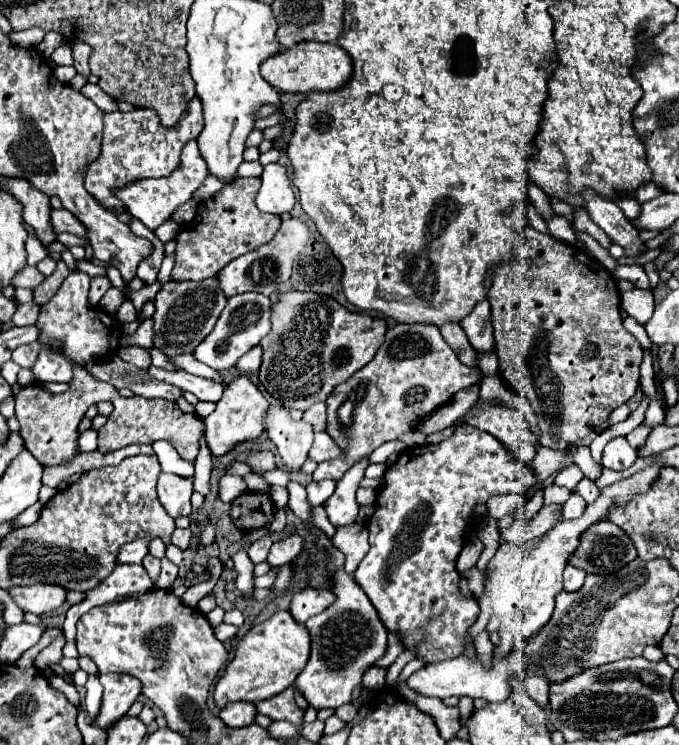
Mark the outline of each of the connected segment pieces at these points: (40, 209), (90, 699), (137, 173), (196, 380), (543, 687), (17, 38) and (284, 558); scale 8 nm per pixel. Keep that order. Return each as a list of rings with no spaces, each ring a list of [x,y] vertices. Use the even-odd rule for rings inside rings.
[[[12,178],[4,188],[18,202],[24,204],[26,224],[30,224],[36,230],[36,236],[42,240],[42,244],[48,246],[56,238],[52,224],[50,224],[50,212],[52,212],[50,198],[40,194],[40,190],[36,190],[34,186],[28,186],[28,182],[24,182],[24,178]]]
[[[90,676],[86,682],[86,698],[84,698],[84,708],[88,716],[96,722],[96,714],[100,712],[100,700],[102,700],[102,686],[98,682],[98,676]]]
[[[192,98],[188,102],[186,112],[180,116],[176,126],[162,126],[156,110],[134,108],[130,112],[108,112],[104,114],[104,140],[100,148],[100,158],[92,162],[86,170],[84,186],[86,190],[98,198],[102,204],[122,210],[122,202],[112,194],[112,186],[124,186],[138,178],[160,178],[168,176],[174,168],[180,166],[180,150],[182,146],[196,138],[204,126],[200,98]]]
[[[150,366],[148,374],[152,374],[152,378],[156,378],[156,380],[162,380],[162,382],[174,384],[182,390],[188,390],[198,400],[206,400],[206,402],[218,402],[224,392],[224,384],[188,374],[184,370],[166,370],[166,368],[158,368],[158,366]]]
[[[528,676],[526,678],[526,688],[528,688],[528,694],[540,706],[548,704],[548,678],[544,678],[544,676]]]
[[[31,28],[24,31],[13,31],[8,34],[10,40],[22,48],[36,47],[44,38],[46,33],[40,28]]]
[[[292,534],[280,542],[274,542],[268,554],[268,562],[270,566],[278,566],[278,564],[288,564],[294,560],[294,556],[300,554],[304,546],[304,538],[298,534]]]

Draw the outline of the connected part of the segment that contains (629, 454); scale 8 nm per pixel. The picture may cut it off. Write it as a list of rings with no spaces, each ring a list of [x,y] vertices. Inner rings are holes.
[[[616,436],[604,448],[602,466],[612,470],[622,470],[632,466],[634,460],[636,460],[636,452],[632,450],[632,446],[628,446],[628,440],[624,436]]]

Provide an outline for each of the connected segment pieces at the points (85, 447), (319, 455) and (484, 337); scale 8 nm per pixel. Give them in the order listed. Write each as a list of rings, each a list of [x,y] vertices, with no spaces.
[[[90,428],[80,434],[80,438],[78,438],[80,452],[92,452],[92,450],[96,450],[96,446],[98,446],[98,432],[96,430]]]
[[[318,432],[314,438],[314,446],[310,450],[310,458],[314,458],[316,462],[322,462],[338,456],[344,458],[344,452],[336,446],[336,442],[332,442],[332,438],[326,432]]]
[[[486,300],[478,302],[474,310],[460,320],[460,326],[464,328],[470,344],[476,350],[494,350],[494,338],[492,338],[492,324],[490,324],[490,304]]]

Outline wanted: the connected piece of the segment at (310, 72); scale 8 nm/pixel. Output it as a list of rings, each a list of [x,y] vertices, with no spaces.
[[[300,42],[300,46],[292,46],[272,58],[266,58],[260,66],[262,78],[268,80],[278,92],[312,92],[312,90],[336,90],[340,88],[352,74],[352,60],[350,56],[338,46],[330,42]]]

